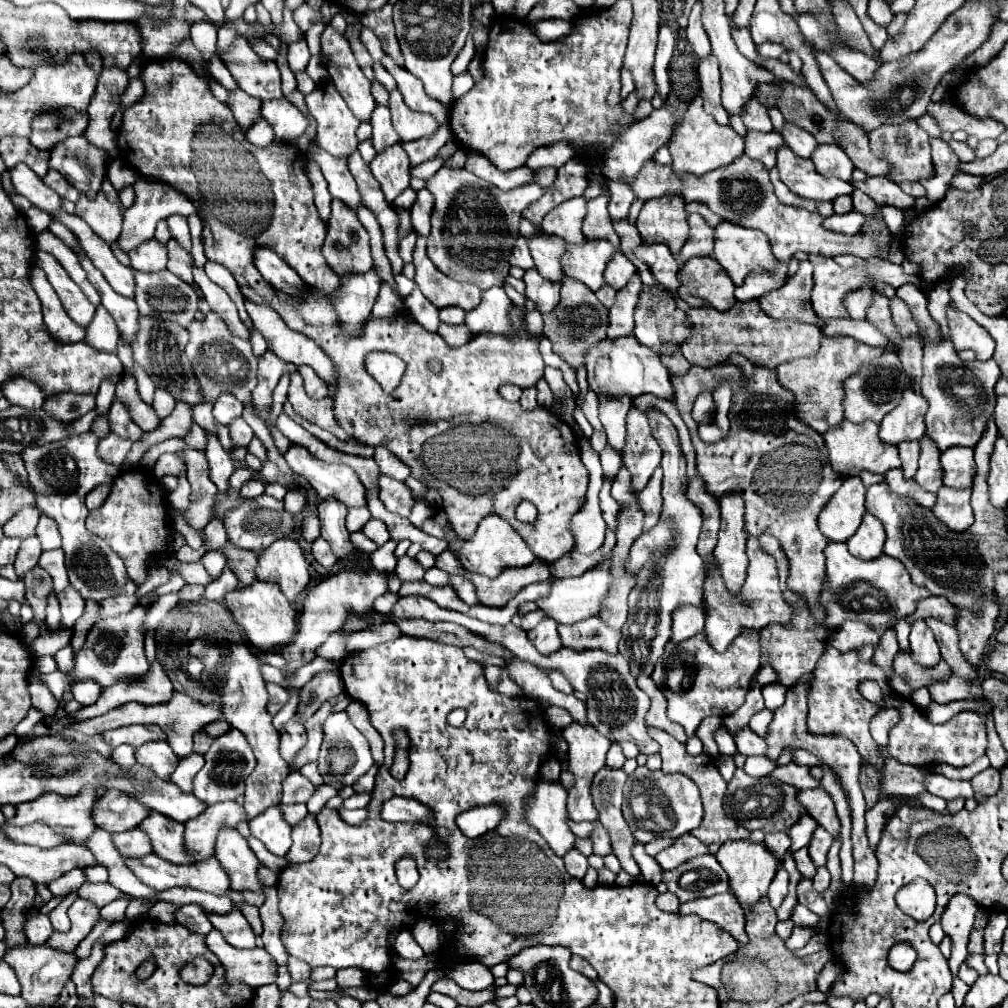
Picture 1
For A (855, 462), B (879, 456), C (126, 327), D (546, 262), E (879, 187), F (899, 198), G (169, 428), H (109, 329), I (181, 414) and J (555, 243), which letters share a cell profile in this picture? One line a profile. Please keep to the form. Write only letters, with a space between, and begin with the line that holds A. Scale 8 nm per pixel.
A B
C
D J
E F
G I
H

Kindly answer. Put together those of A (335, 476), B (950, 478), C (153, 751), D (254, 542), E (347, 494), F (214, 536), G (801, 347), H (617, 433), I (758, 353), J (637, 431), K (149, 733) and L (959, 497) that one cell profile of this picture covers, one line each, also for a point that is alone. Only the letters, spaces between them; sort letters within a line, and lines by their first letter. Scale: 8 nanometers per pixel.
A E
B
C
D
F
G I
H
J
K
L

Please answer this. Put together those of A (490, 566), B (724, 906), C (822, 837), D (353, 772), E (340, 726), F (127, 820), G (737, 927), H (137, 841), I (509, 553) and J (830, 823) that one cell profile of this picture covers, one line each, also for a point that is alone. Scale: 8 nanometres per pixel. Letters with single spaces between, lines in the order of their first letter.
A I
B G
C
D E
F
H
J

